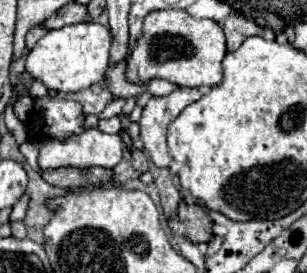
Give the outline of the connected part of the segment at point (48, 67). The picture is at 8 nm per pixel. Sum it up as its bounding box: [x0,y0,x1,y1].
[26,22,112,92]

